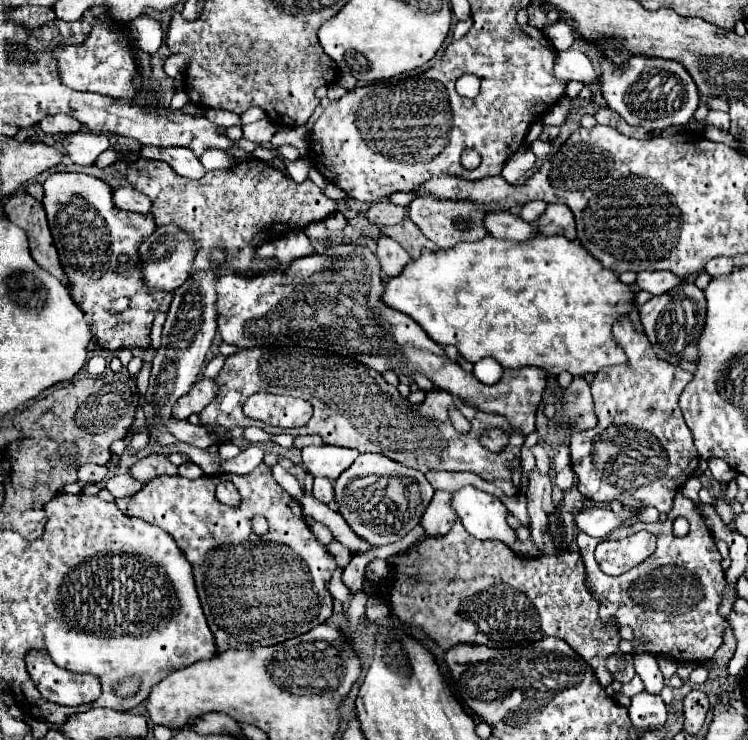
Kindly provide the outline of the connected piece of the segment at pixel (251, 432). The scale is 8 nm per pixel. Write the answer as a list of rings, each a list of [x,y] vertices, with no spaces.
[[[246,427],[244,429],[244,439],[252,441],[252,443],[256,443],[256,441],[262,443],[262,441],[270,441],[270,435],[266,431],[258,429],[258,427]]]

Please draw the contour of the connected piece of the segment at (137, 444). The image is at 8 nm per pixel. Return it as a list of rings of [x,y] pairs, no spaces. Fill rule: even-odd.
[[[146,427],[144,431],[140,431],[140,433],[134,433],[134,435],[130,437],[130,449],[132,449],[132,451],[144,449],[144,447],[148,445],[148,441],[150,441],[150,435],[148,435],[148,433],[150,433],[148,427]]]

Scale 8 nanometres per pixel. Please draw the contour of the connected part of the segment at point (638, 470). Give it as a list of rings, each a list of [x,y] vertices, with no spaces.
[[[620,319],[614,325],[616,343],[624,349],[628,365],[604,367],[594,375],[592,397],[596,405],[598,425],[584,433],[574,433],[570,439],[572,469],[578,477],[578,491],[596,503],[620,501],[622,505],[634,507],[654,507],[660,513],[670,513],[678,489],[694,475],[698,469],[698,451],[692,441],[692,433],[684,423],[682,411],[678,407],[678,397],[684,387],[692,381],[692,373],[658,359],[650,347],[646,335],[634,331],[630,319]]]

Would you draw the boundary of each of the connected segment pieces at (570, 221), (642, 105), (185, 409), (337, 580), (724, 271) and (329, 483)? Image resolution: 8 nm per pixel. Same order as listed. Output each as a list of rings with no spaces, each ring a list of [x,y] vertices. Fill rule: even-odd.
[[[548,205],[540,219],[536,219],[536,229],[542,235],[564,235],[576,239],[574,215],[566,205]]]
[[[634,55],[626,65],[612,65],[610,59],[600,59],[602,73],[598,87],[612,111],[616,111],[628,125],[638,125],[648,131],[666,129],[670,125],[686,125],[698,103],[700,95],[690,73],[678,61],[662,61],[658,57]]]
[[[200,379],[190,393],[186,393],[184,397],[180,397],[172,409],[172,417],[178,421],[186,421],[190,415],[198,415],[216,395],[218,385],[212,379]]]
[[[336,567],[336,571],[334,571],[334,575],[332,575],[332,581],[330,581],[328,589],[330,589],[330,593],[332,593],[334,599],[338,599],[338,601],[344,603],[344,601],[348,599],[350,591],[348,591],[348,587],[342,583],[342,571],[344,571],[344,569]]]
[[[718,257],[714,261],[706,263],[706,273],[710,277],[722,277],[722,275],[730,275],[732,273],[732,259],[730,257]]]
[[[316,477],[314,479],[314,487],[312,487],[312,495],[322,501],[322,503],[330,503],[334,499],[334,481],[328,477]]]

